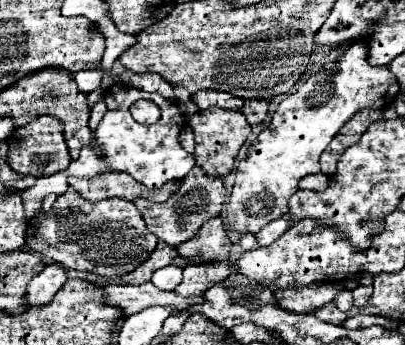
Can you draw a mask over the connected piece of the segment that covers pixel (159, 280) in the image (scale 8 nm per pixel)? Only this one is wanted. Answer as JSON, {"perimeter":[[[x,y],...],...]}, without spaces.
{"perimeter":[[[167,265],[163,269],[158,269],[152,275],[151,282],[163,291],[175,291],[175,287],[181,283],[181,267]]]}

